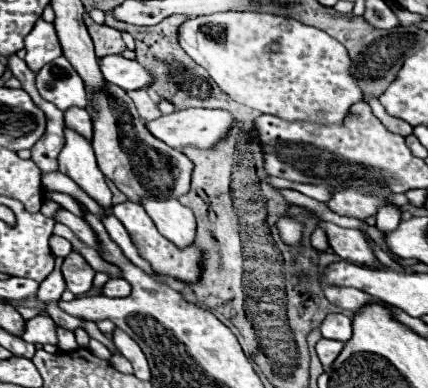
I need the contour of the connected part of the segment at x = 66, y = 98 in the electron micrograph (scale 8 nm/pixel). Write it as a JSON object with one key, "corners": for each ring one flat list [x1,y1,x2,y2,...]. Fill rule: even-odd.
{"corners":[[58,57,36,73,38,93,54,103,60,111,70,107,88,107,88,95,80,75,70,67,66,57]]}

